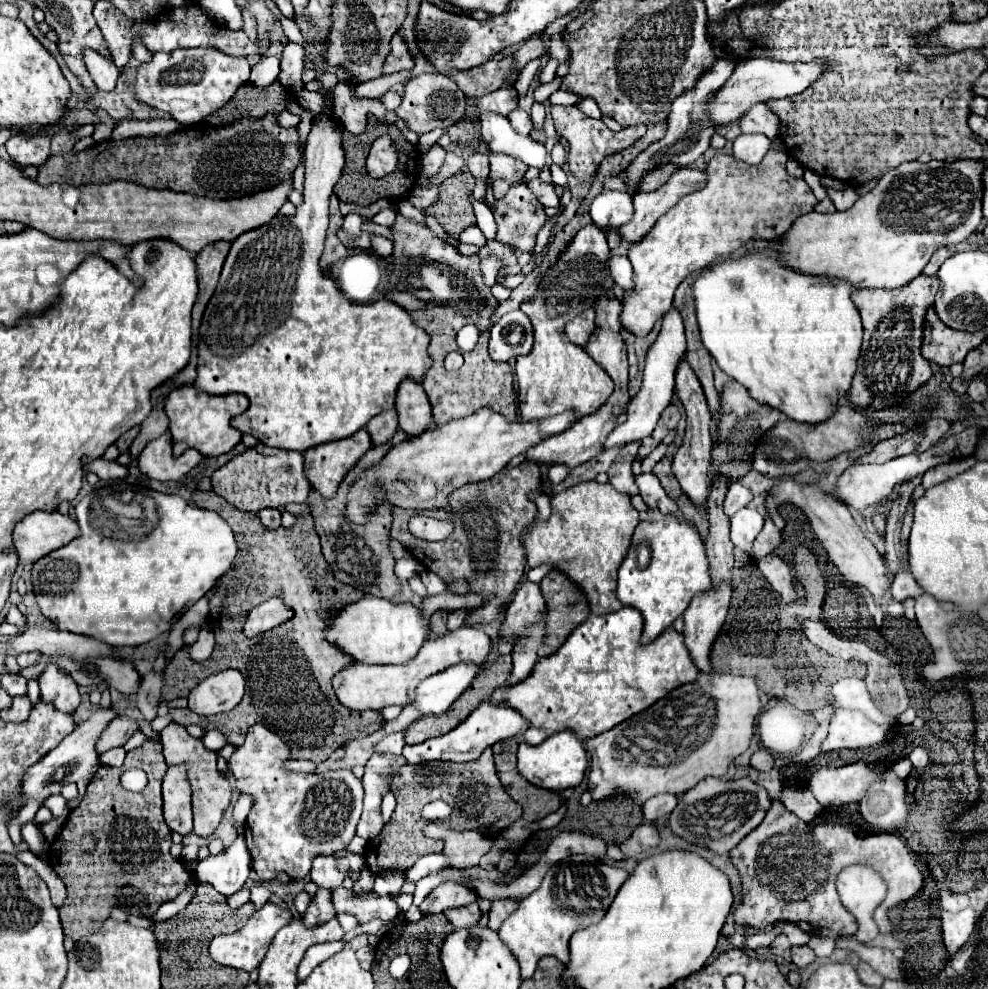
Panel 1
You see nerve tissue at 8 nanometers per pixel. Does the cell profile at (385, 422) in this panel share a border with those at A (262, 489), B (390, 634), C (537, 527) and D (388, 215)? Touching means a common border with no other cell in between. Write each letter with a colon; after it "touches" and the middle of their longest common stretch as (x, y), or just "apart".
A: apart
B: apart
C: apart
D: apart

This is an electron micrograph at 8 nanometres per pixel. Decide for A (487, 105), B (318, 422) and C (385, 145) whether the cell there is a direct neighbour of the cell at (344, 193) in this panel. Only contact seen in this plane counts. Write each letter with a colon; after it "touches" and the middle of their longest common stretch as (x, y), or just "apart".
A: apart
B: touches (344, 157)
C: touches (372, 145)

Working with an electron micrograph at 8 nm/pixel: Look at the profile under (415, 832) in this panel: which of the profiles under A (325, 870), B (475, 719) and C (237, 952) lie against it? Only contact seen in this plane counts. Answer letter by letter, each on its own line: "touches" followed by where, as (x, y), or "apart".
A: touches (365, 861)
B: touches (450, 760)
C: apart

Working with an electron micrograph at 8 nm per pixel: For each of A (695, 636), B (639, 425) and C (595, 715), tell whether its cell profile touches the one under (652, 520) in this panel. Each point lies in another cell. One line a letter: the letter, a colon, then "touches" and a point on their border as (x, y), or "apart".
A: touches (692, 596)
B: apart
C: touches (643, 624)

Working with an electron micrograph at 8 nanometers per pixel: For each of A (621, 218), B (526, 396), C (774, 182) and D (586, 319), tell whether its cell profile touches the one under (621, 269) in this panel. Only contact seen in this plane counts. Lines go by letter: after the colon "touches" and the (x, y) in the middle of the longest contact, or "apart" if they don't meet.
A: apart
B: touches (609, 269)
C: touches (632, 275)
D: apart

